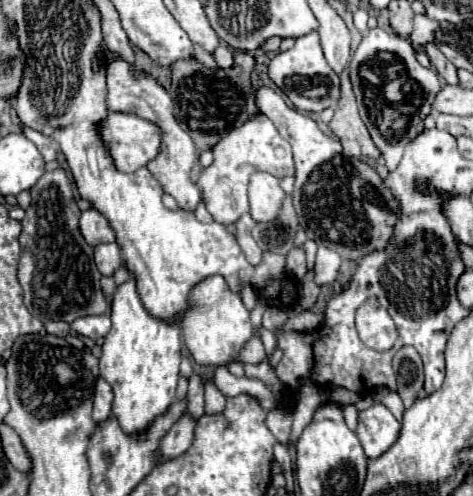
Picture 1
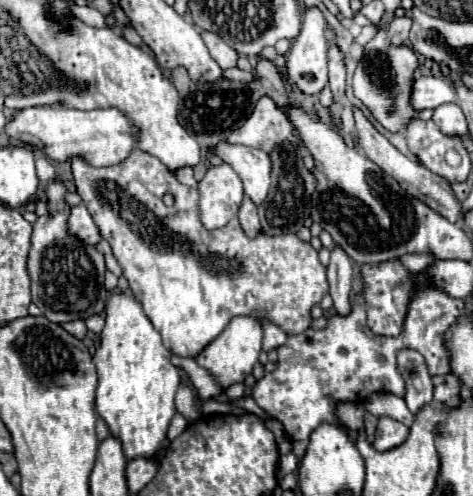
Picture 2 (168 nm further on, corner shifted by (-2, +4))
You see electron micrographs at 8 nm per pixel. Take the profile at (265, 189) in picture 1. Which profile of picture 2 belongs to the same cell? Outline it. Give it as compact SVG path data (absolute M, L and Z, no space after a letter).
M228 142L216 144L214 154L234 168L252 202L262 204L270 188L270 156L258 148Z

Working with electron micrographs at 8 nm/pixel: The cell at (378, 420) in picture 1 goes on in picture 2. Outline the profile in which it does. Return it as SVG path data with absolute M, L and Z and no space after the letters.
M380 418L378 420L378 428L376 428L376 440L374 440L374 448L378 452L386 452L392 450L396 446L400 446L404 440L408 438L408 430L404 424L400 424L394 418Z

